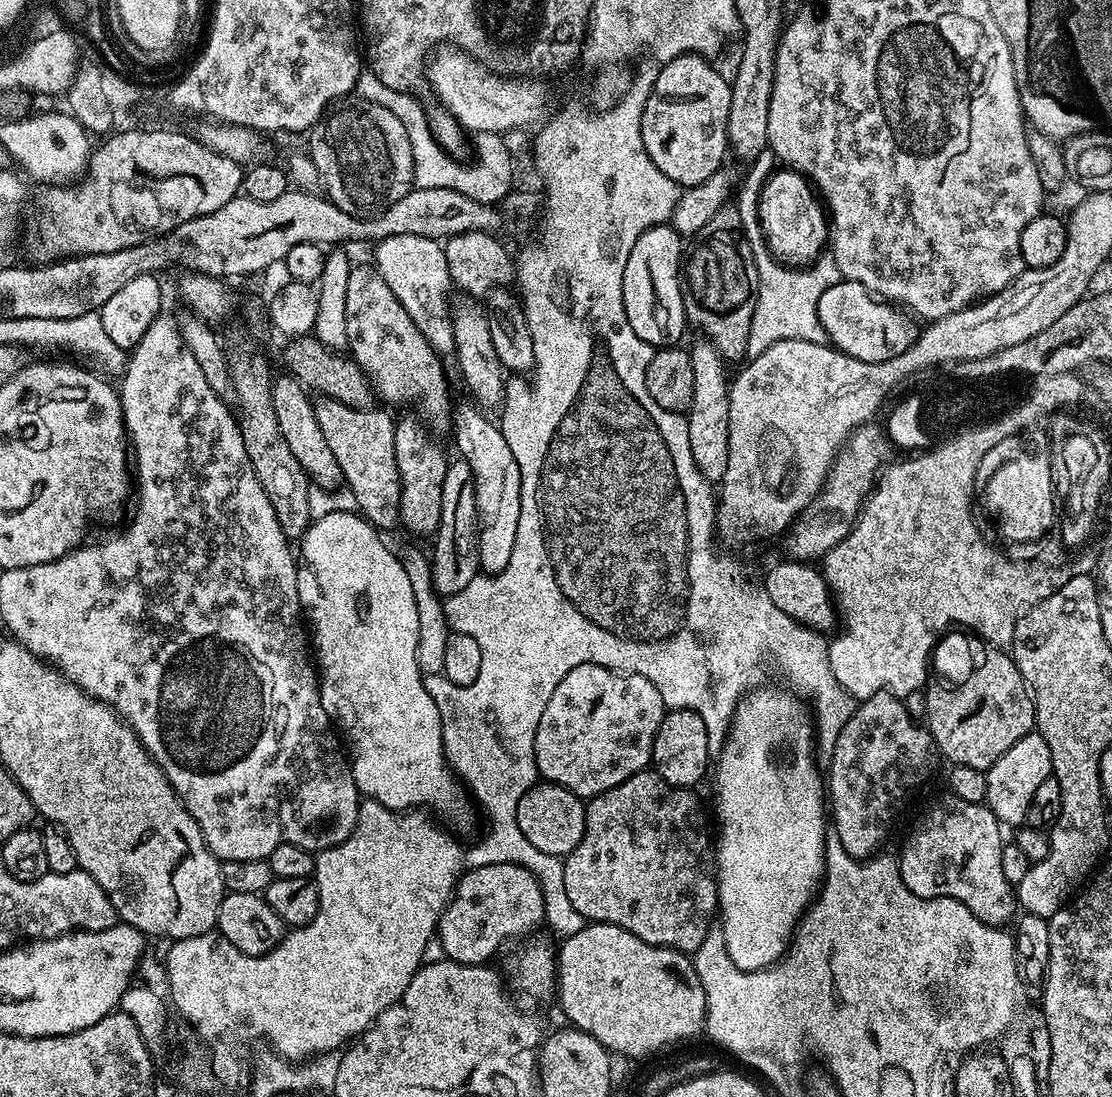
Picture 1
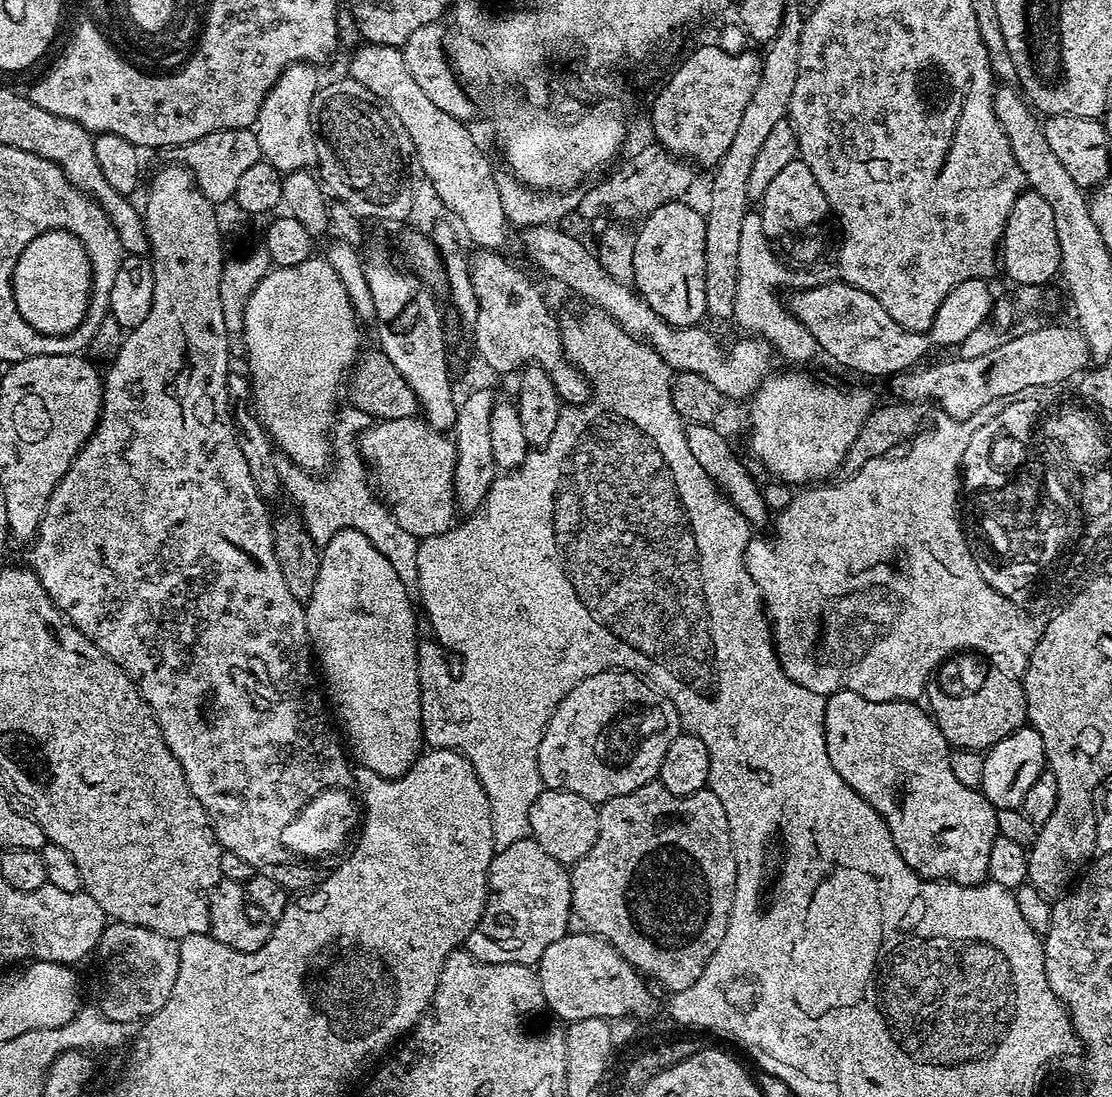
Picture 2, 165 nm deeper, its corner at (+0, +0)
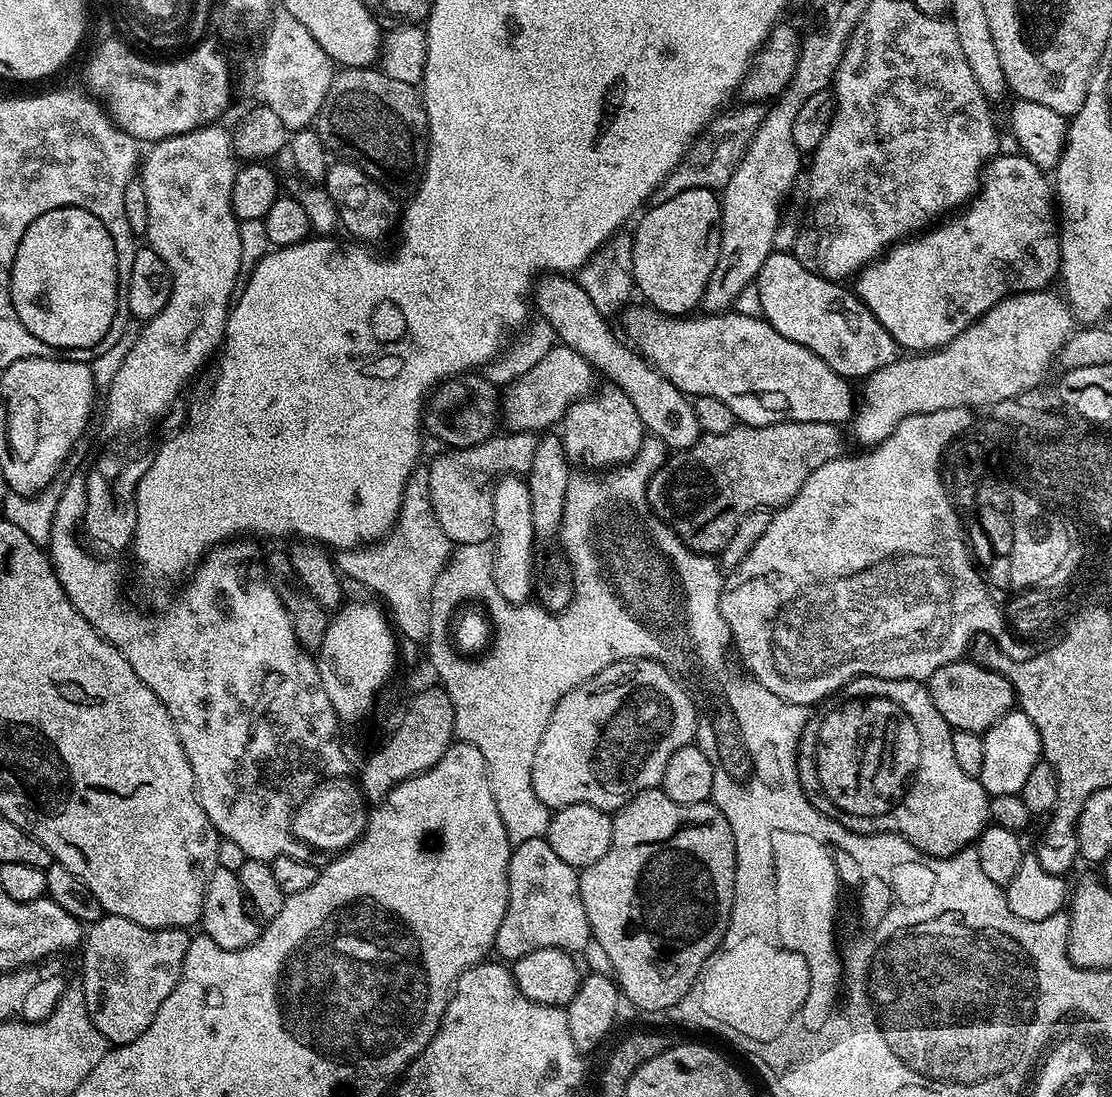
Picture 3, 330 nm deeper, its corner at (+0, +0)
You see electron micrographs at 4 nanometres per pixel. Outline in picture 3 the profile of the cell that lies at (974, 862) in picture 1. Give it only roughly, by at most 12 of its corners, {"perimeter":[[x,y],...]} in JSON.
{"perimeter":[[918,680],[849,681],[808,800],[953,856],[990,799]]}

